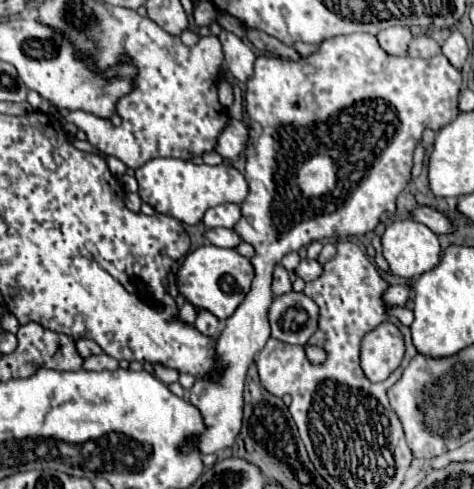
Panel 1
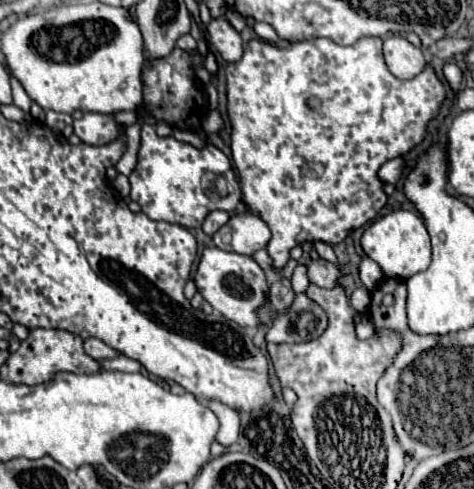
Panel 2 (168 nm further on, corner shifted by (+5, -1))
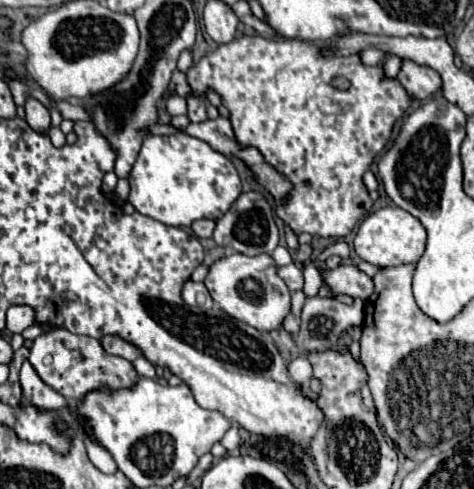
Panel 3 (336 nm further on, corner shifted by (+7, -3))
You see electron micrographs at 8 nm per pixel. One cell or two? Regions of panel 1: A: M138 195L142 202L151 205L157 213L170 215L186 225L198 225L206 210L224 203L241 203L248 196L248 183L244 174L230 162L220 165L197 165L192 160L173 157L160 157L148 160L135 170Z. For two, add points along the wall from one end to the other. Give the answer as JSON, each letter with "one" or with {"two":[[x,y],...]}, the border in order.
{"A":"one"}

